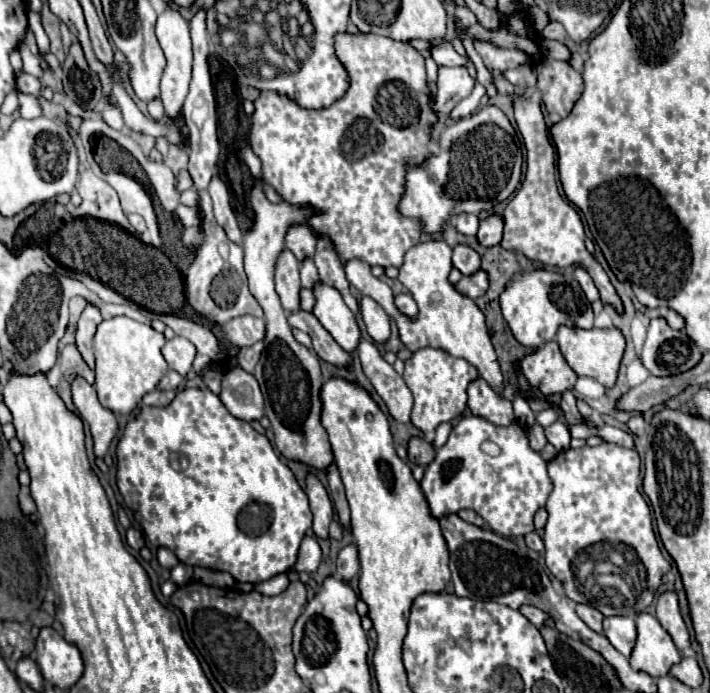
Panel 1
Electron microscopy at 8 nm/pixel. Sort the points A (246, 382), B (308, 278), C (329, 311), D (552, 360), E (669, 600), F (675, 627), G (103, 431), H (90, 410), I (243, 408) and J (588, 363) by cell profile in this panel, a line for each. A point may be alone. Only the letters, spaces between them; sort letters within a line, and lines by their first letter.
A I
B
C
D
E F
G H
J

